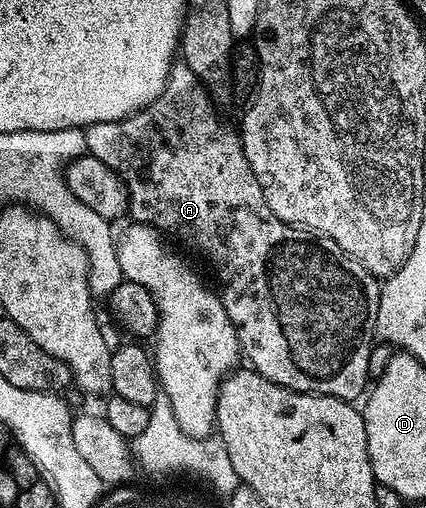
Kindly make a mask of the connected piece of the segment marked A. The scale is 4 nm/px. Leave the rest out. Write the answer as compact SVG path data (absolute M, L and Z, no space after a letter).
M172 64L171 73L167 76L167 84L163 86L161 95L157 99L153 99L153 103L149 103L138 113L132 113L130 117L120 118L119 121L106 121L86 126L87 153L101 159L101 163L105 163L105 167L109 167L119 174L127 187L130 216L135 216L132 218L138 224L154 225L164 235L170 235L172 238L174 238L173 236L180 237L181 240L196 245L215 264L215 269L219 272L219 281L223 284L223 289L221 288L223 306L235 328L242 356L246 360L247 357L251 360L248 361L250 368L265 379L298 393L320 393L342 401L358 402L358 397L360 396L360 400L364 396L369 385L367 372L373 368L371 353L373 342L376 340L375 320L379 306L380 282L360 261L354 261L345 250L337 247L337 243L333 239L316 235L297 225L286 225L284 221L277 219L277 215L273 215L273 211L269 211L269 203L265 203L265 195L257 183L257 175L253 175L253 167L249 167L249 159L245 159L240 134L236 130L234 133L229 126L222 125L219 122L219 113L215 109L218 109L216 102L211 100L210 93L197 79L197 75L193 75L193 71L189 71L187 65Z

